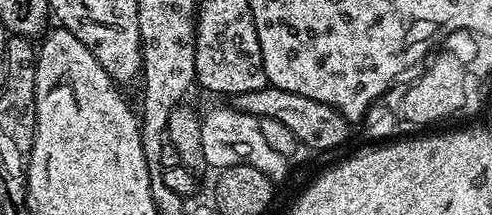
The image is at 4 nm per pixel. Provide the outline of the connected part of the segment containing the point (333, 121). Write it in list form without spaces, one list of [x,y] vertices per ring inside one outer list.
[[[267,84],[265,89],[260,91],[244,91],[235,93],[232,97],[233,108],[239,109],[241,113],[247,113],[256,118],[277,119],[284,123],[298,140],[299,146],[315,151],[325,151],[338,146],[345,146],[350,137],[351,122],[346,116],[328,103],[320,103],[316,99],[304,99],[304,95],[292,95],[292,91],[280,91],[275,85]]]

